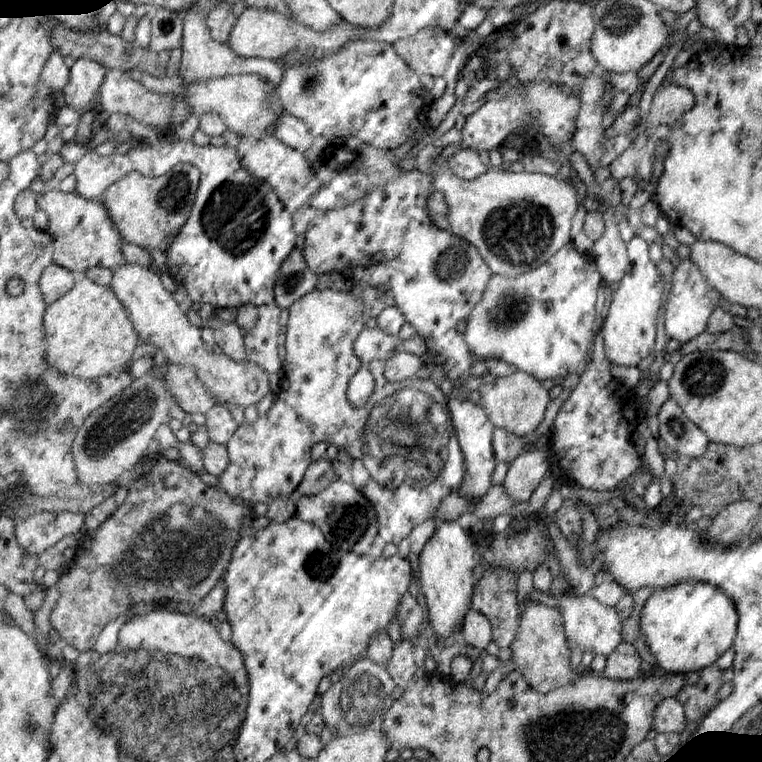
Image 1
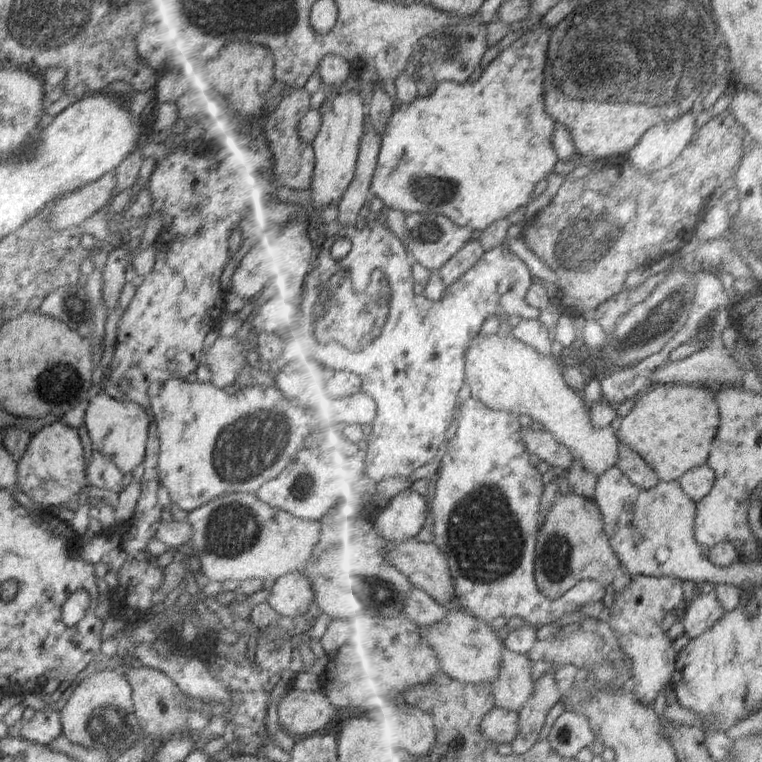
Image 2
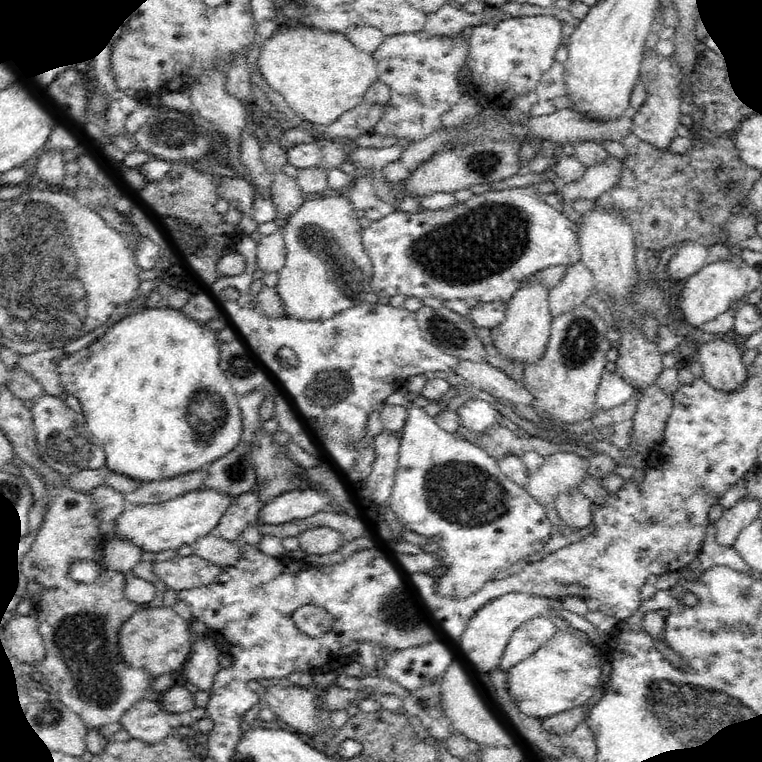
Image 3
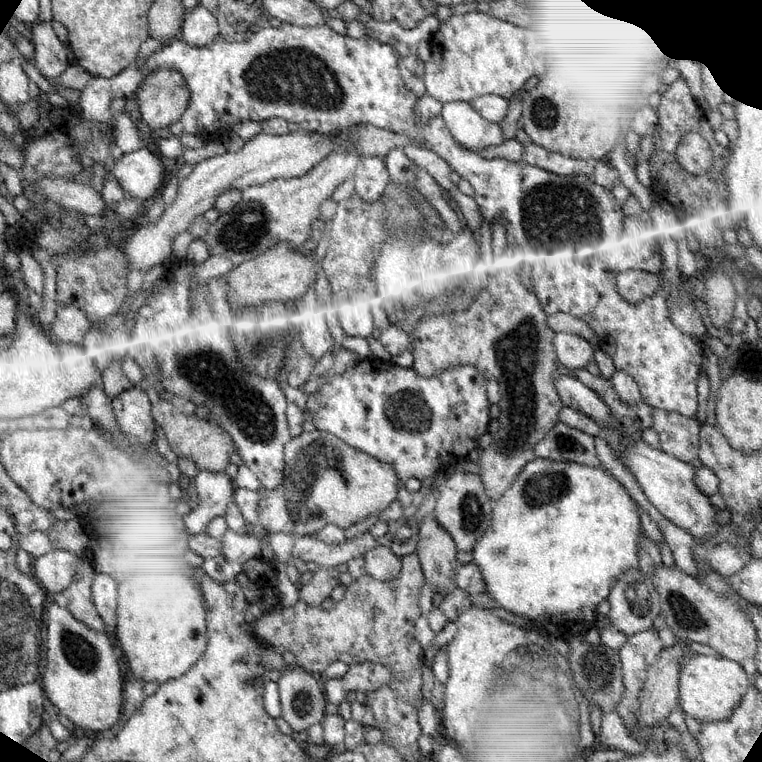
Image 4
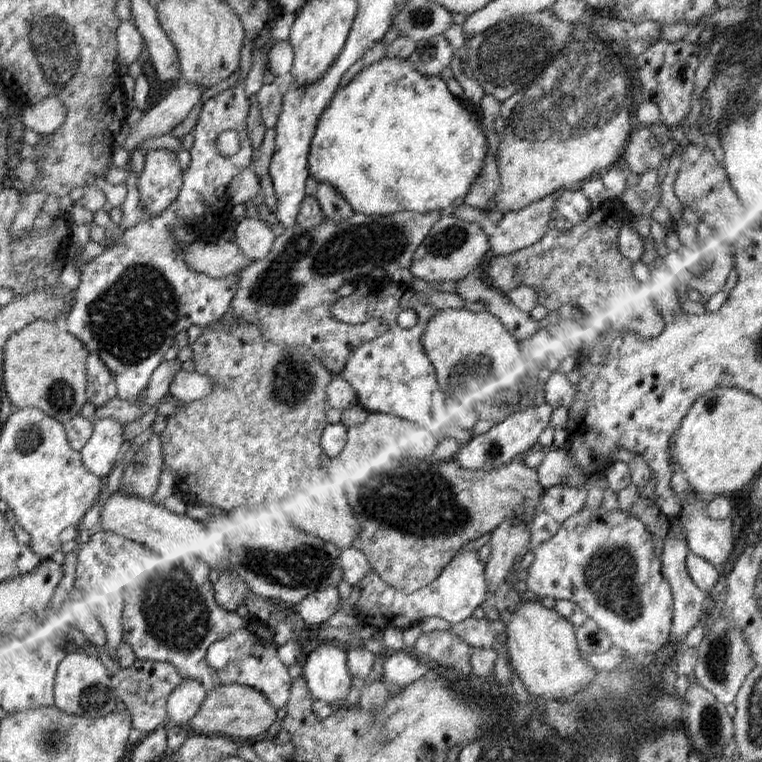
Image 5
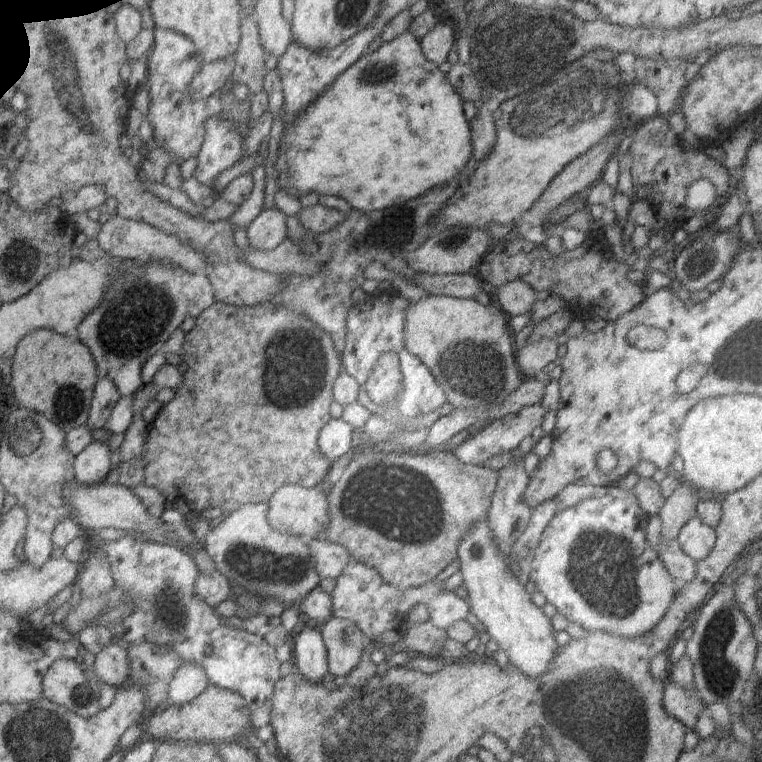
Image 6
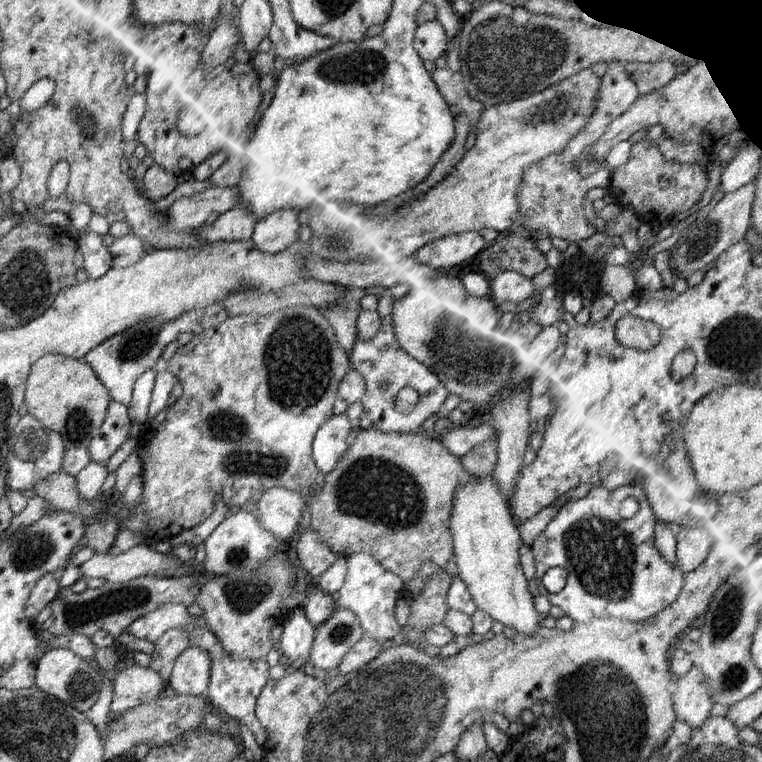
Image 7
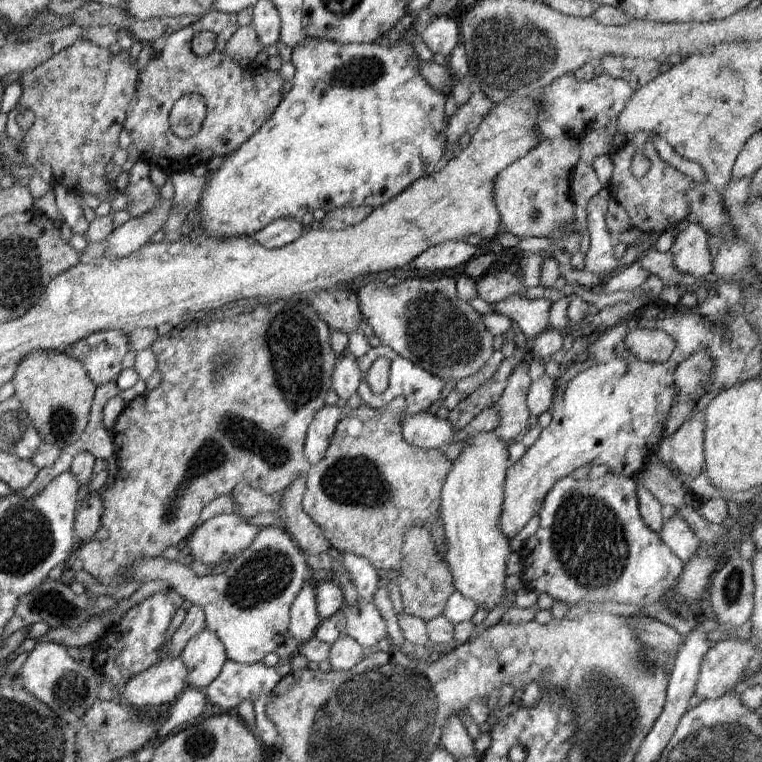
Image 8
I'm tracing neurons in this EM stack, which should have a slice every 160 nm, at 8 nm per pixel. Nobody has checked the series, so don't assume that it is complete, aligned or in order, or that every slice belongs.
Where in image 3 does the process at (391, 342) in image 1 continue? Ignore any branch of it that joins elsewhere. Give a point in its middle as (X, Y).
(447, 485)

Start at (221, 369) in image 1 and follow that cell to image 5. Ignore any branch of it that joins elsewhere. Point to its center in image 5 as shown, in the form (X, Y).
(479, 362)

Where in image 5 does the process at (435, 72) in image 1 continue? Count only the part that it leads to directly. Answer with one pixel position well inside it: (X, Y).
(236, 710)

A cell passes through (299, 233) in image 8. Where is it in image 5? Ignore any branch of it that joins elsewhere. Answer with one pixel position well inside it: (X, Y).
(255, 239)

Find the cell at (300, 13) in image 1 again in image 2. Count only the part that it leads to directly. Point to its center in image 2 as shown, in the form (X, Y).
(409, 727)

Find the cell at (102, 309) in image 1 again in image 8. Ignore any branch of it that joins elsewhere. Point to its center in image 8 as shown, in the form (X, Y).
(751, 432)

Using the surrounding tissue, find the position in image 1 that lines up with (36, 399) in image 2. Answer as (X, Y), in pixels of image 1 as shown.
(715, 354)

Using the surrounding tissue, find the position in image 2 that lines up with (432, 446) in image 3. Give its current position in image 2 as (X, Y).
(308, 426)

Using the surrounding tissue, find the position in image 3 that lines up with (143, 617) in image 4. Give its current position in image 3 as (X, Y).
(328, 51)

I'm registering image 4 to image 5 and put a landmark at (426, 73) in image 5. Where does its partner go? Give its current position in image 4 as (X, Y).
(623, 589)

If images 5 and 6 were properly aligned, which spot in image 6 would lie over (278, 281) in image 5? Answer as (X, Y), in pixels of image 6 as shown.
(284, 277)

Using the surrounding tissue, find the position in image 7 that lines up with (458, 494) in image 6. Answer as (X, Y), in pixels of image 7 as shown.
(461, 495)

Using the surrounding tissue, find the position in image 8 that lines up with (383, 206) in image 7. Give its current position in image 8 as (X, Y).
(385, 212)

